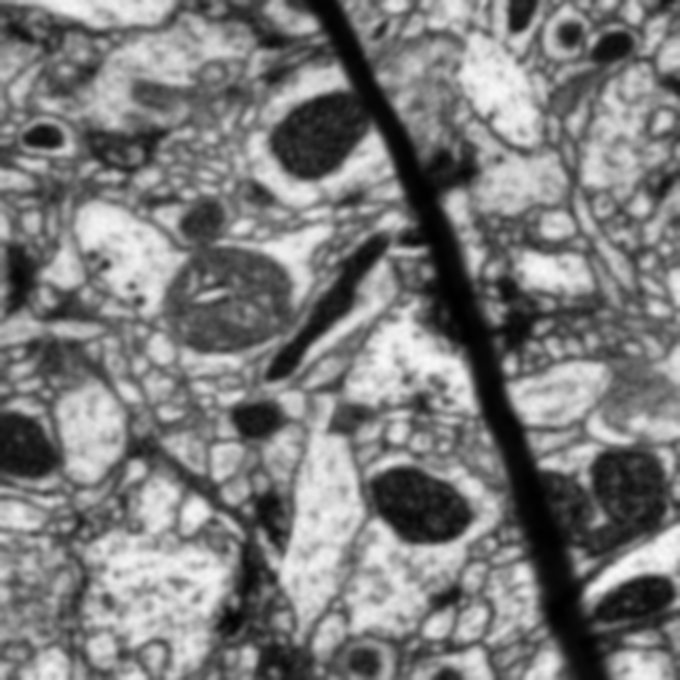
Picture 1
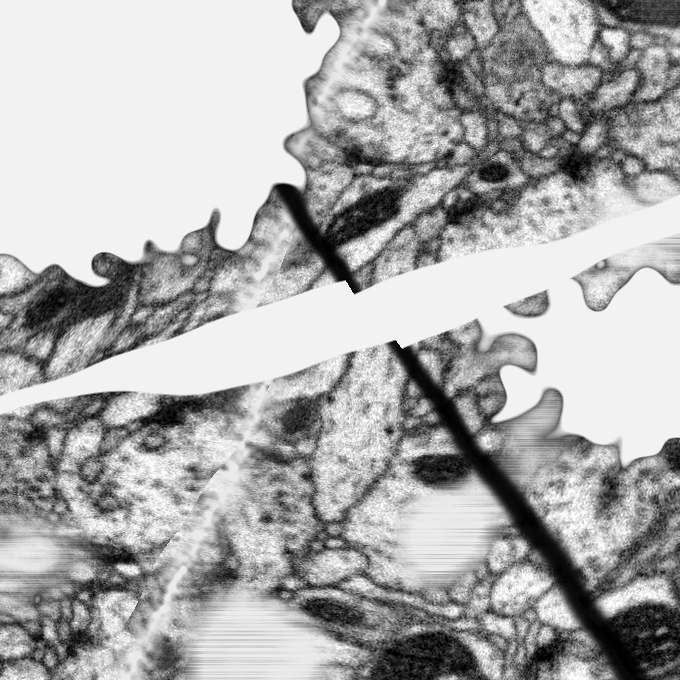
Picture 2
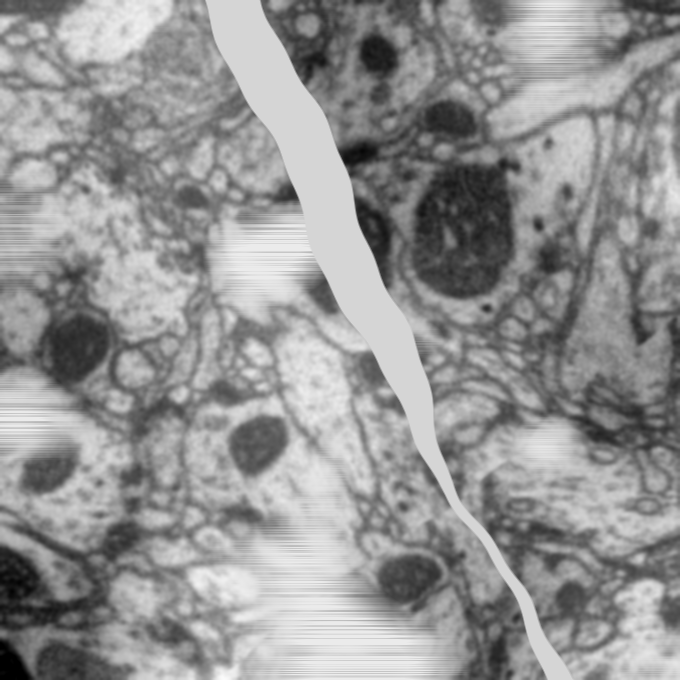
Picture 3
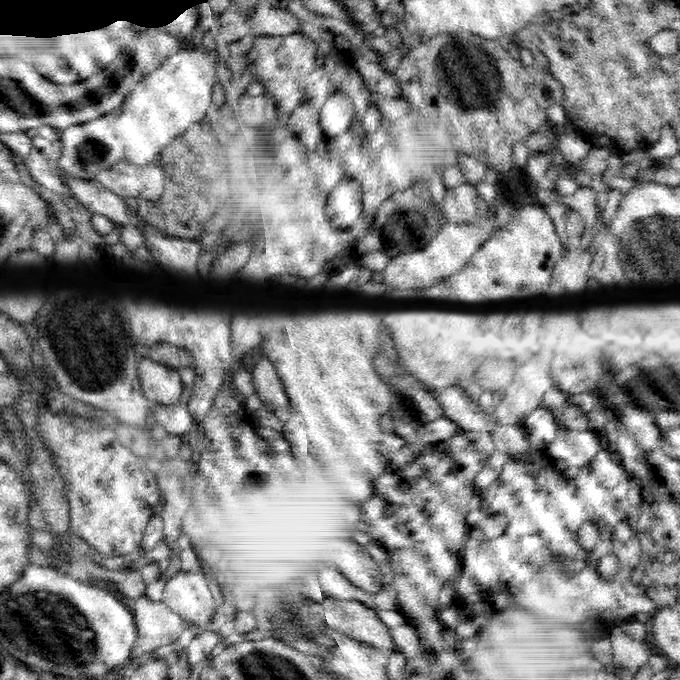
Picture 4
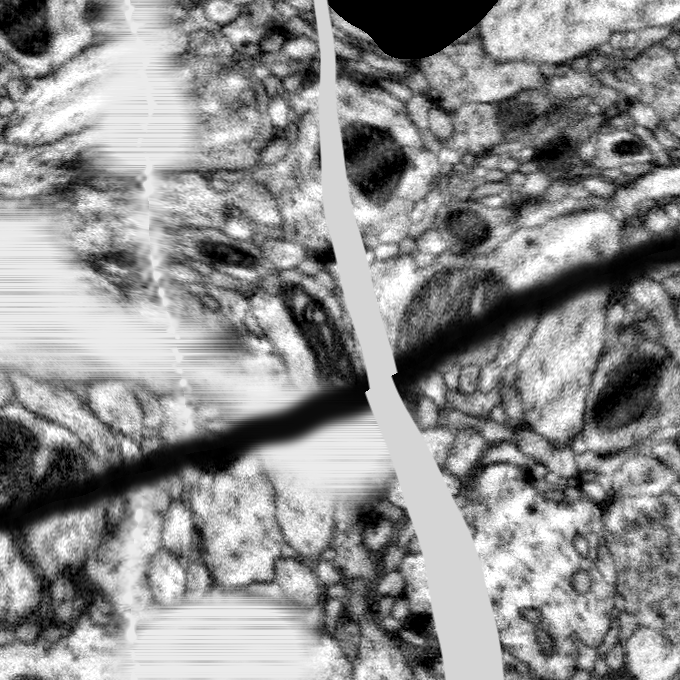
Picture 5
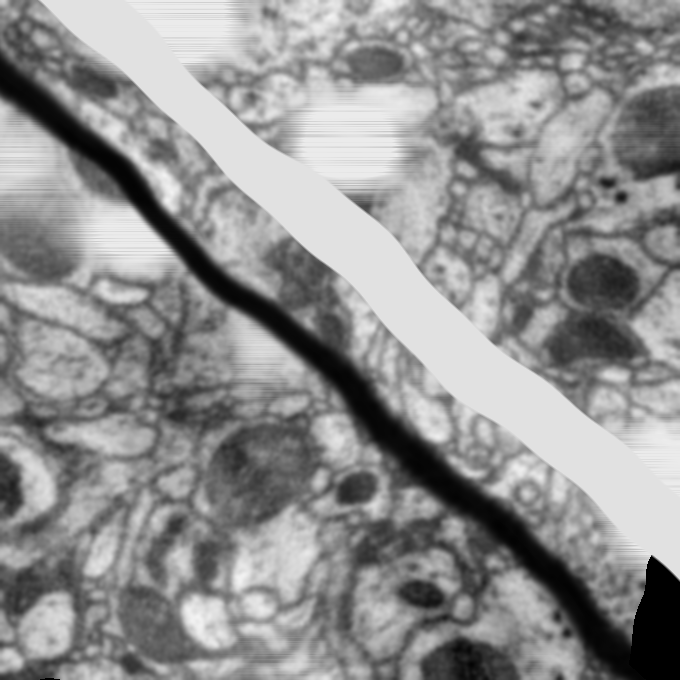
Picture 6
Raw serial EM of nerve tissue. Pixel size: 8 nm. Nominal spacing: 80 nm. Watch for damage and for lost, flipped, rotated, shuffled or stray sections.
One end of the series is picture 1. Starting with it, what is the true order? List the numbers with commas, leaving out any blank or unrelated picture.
1, 5, 3, 2, 4, 6

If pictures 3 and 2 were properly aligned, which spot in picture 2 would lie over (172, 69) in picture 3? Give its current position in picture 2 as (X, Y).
(525, 66)

